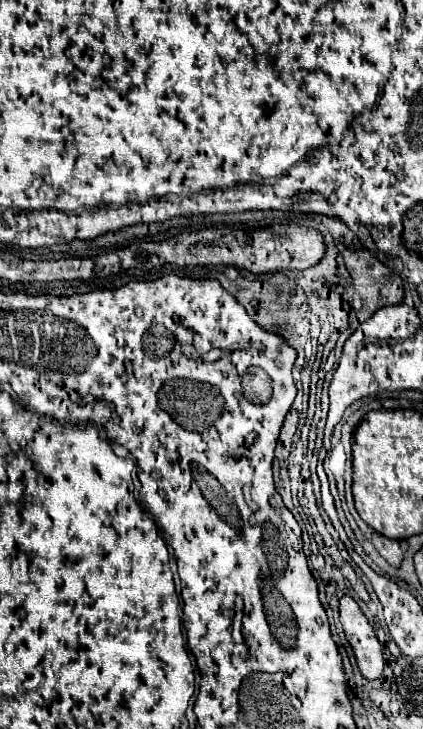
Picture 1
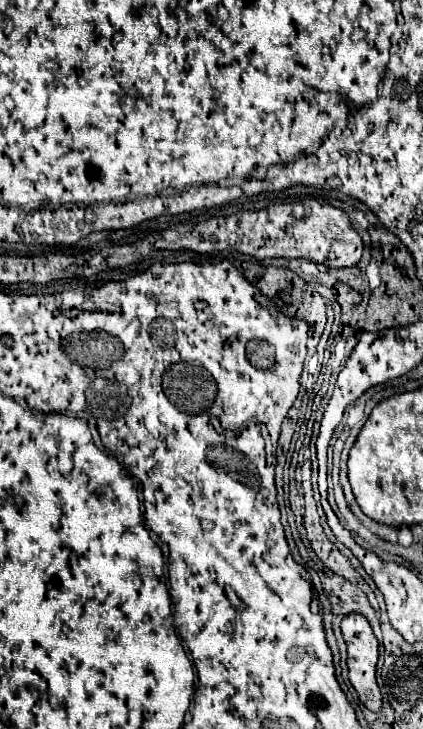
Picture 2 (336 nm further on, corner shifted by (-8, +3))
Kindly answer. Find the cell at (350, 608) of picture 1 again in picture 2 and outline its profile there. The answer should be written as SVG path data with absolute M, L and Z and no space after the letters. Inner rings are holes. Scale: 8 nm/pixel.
M347 614L341 622L343 638L347 642L347 668L349 680L357 690L361 702L379 712L381 708L381 692L375 682L375 666L379 656L379 642L373 634L369 620L363 614Z

